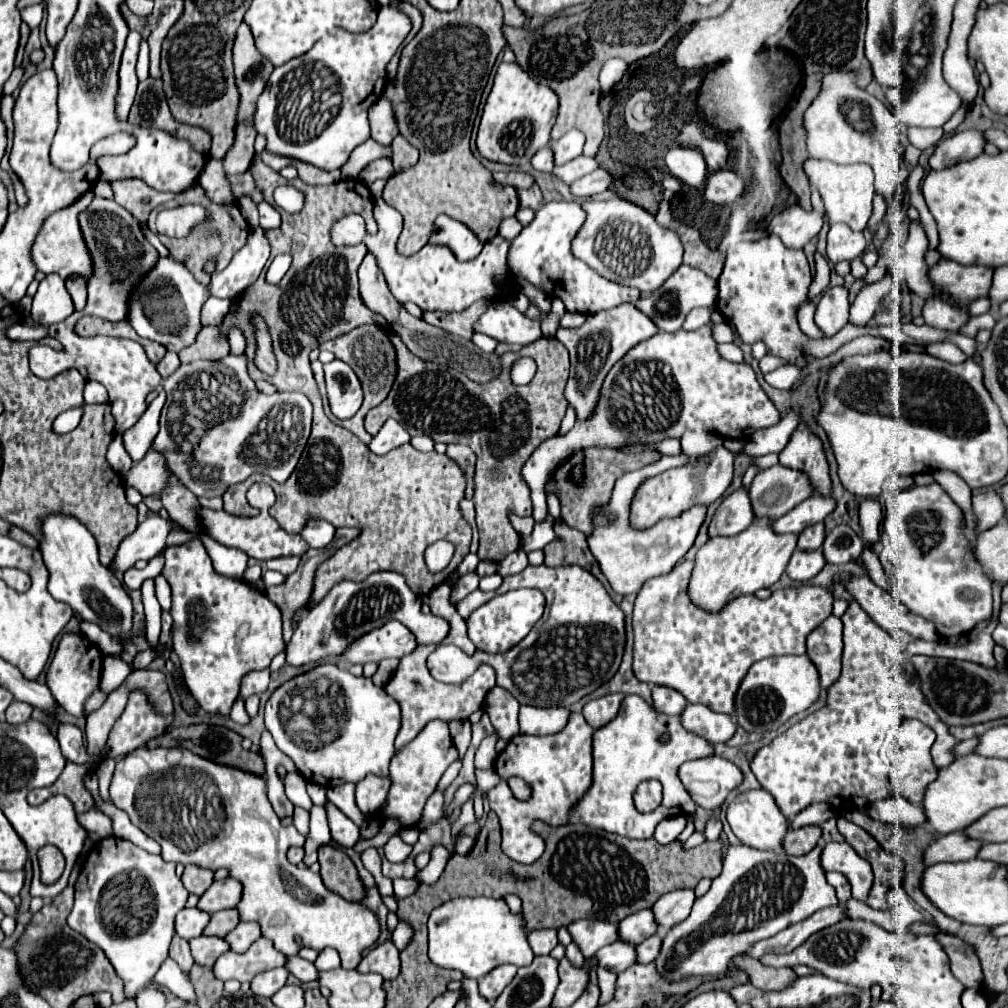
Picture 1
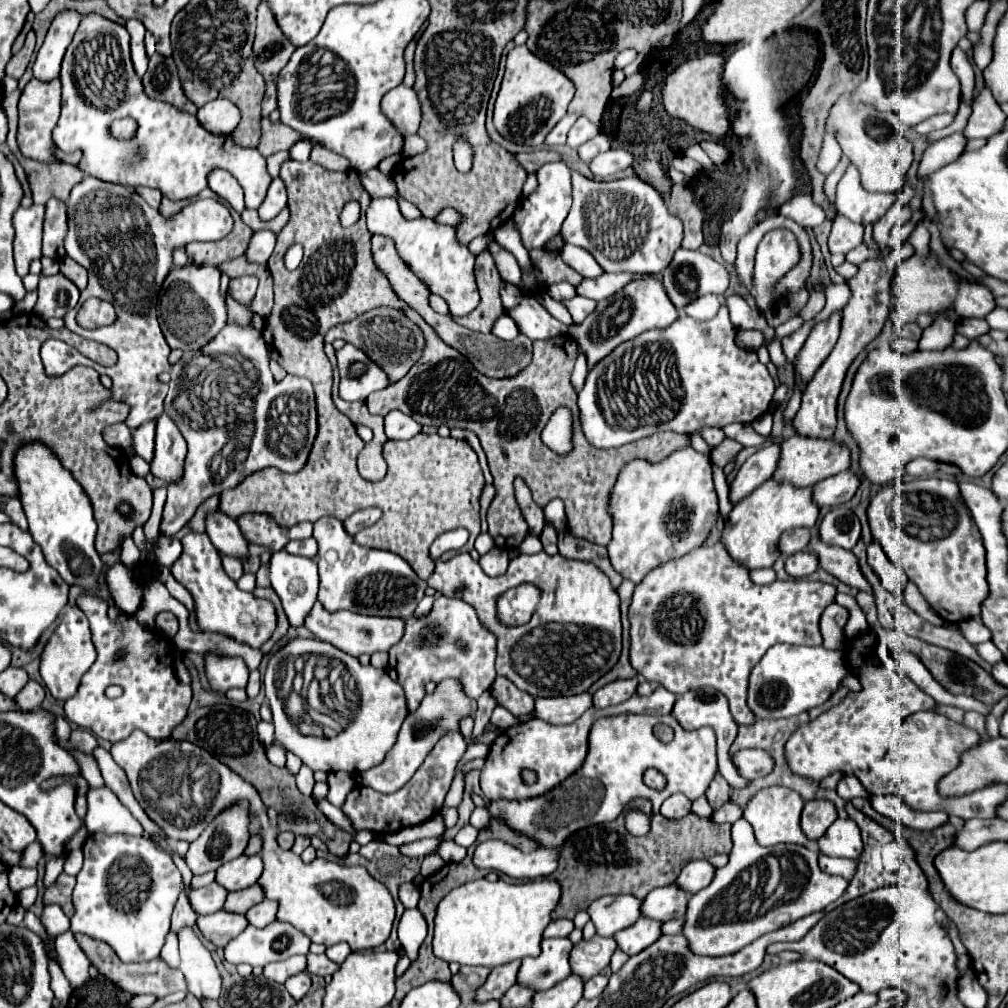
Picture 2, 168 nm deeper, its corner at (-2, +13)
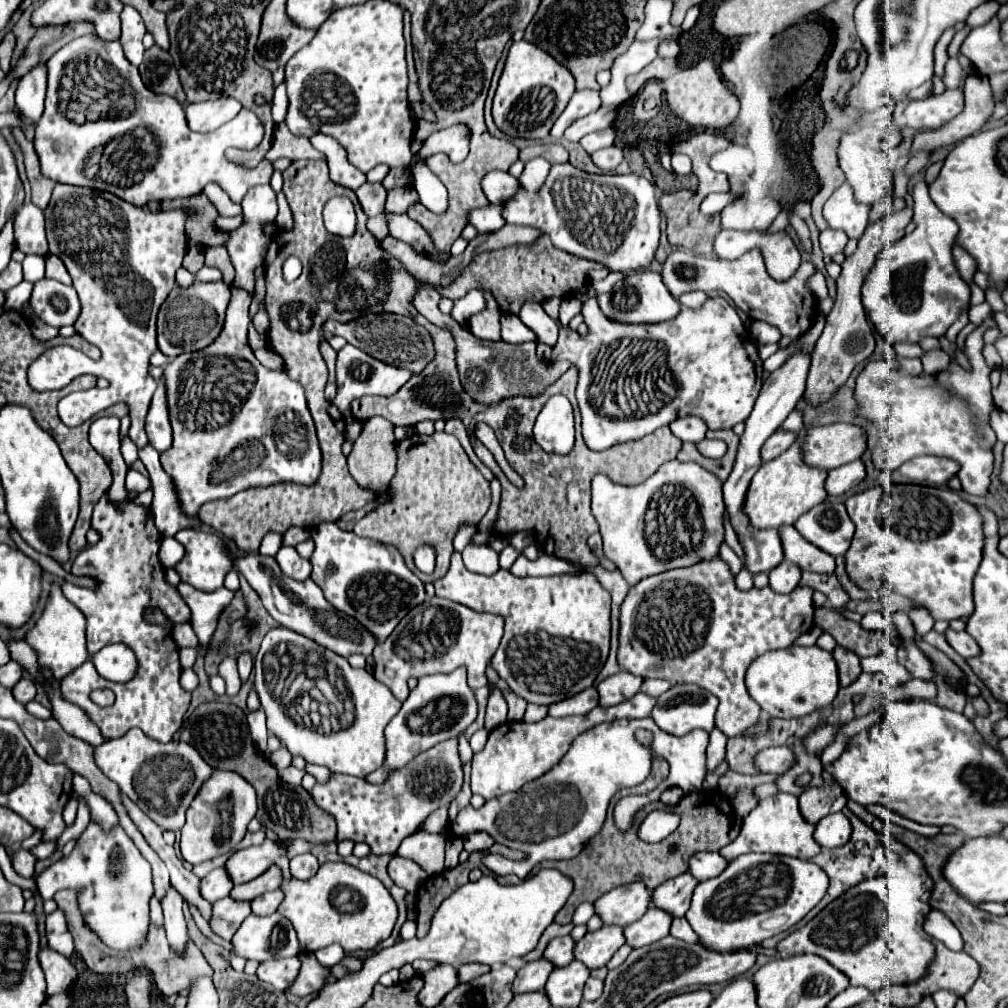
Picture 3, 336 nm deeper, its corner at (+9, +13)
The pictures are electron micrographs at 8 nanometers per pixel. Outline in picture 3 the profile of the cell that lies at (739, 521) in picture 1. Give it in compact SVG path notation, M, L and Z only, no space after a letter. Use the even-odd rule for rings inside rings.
M777 429L777 431L765 441L765 445L763 445L763 449L761 449L761 457L763 457L763 461L775 459L775 457L781 455L783 451L787 451L787 449L793 445L795 437L797 437L797 433L793 433L793 431Z

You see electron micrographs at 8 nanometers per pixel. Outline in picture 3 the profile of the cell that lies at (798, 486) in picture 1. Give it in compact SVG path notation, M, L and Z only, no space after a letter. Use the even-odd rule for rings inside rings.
M829 423L823 427L811 427L801 431L803 439L805 439L805 461L813 467L821 467L821 469L835 469L841 467L849 461L859 459L865 449L867 449L867 433L861 425L855 423Z

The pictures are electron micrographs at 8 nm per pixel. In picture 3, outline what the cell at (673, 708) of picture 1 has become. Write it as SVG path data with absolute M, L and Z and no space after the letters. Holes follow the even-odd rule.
M639 693L633 699L619 703L615 707L595 707L587 715L579 717L545 717L543 721L537 723L525 723L525 721L505 721L503 725L495 727L487 739L487 745L483 751L473 755L473 771L471 771L471 791L483 795L485 799L501 797L503 793L519 791L525 783L531 779L541 777L541 773L547 773L551 767L555 767L561 757L567 753L571 747L571 741L585 733L587 729L599 725L599 723L609 723L615 719L641 719L649 717L653 709L655 699Z

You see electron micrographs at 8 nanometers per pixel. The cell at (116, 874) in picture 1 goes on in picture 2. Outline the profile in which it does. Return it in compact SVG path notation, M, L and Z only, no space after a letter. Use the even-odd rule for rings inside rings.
M96 833L96 835L90 835L84 843L84 867L80 869L80 873L76 875L76 887L74 887L74 893L72 893L72 903L74 903L74 917L70 919L70 929L74 933L84 933L84 935L90 935L92 939L98 939L98 941L104 941L108 943L116 955L124 961L124 963L138 963L138 961L152 961L160 955L160 949L164 947L164 941L166 941L166 935L170 931L170 915L174 911L174 905L176 905L176 899L180 897L180 891L184 891L184 879L182 879L182 873L178 871L178 867L174 865L174 861L170 859L170 855L162 853L160 849L156 849L156 845L148 839L148 837L134 837L134 835L104 835L104 833Z

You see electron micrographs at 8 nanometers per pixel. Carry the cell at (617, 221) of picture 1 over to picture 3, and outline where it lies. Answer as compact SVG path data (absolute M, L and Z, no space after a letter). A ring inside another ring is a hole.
M571 163L553 165L549 177L545 179L541 191L529 193L521 185L517 193L503 203L503 219L505 223L513 225L527 225L535 227L541 233L547 233L557 249L563 249L571 255L585 257L597 263L605 263L611 271L633 271L633 269L647 269L655 257L659 245L659 209L655 201L653 185L639 175L593 175L585 173Z

